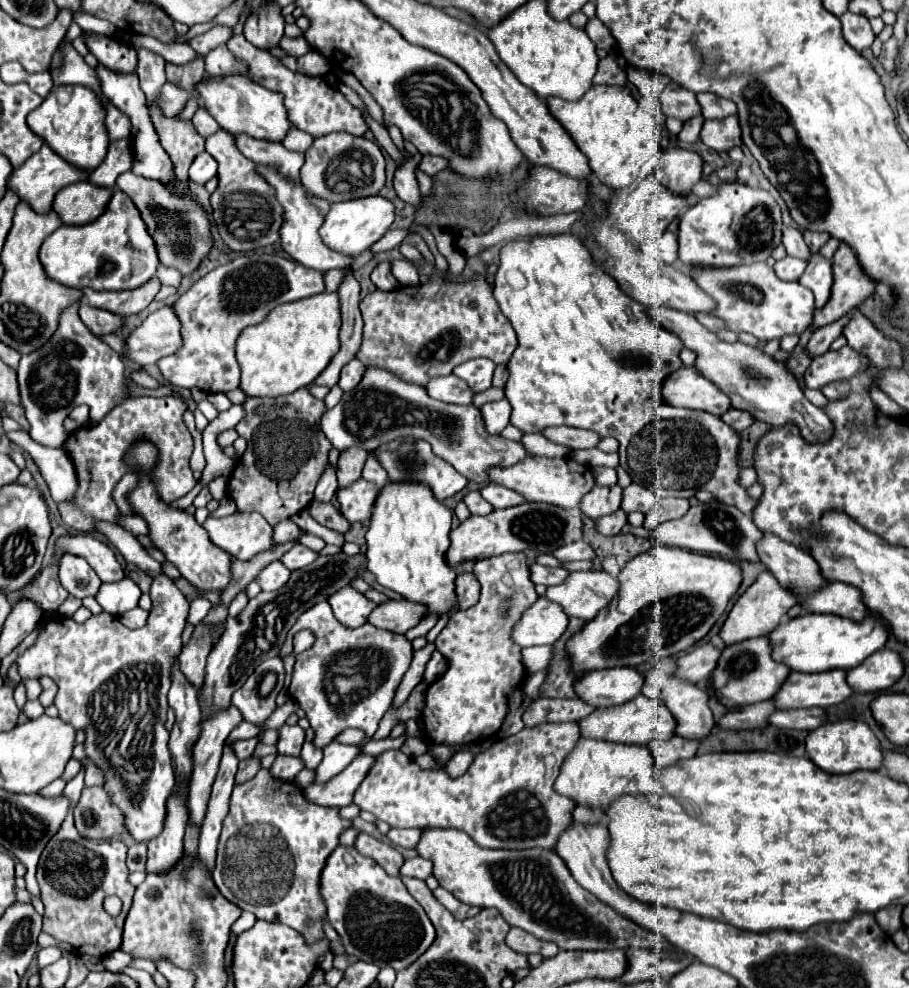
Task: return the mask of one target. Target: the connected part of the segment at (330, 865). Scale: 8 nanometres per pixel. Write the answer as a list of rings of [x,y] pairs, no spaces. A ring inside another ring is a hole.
[[[338,846],[330,854],[320,876],[320,896],[326,904],[328,922],[340,934],[344,950],[364,962],[378,964],[380,968],[408,968],[436,938],[436,930],[432,928],[424,908],[420,908],[420,904],[410,896],[402,880],[388,876],[384,868],[380,868],[372,858],[356,852],[354,846]],[[346,852],[356,858],[352,866],[346,866],[342,860]]]

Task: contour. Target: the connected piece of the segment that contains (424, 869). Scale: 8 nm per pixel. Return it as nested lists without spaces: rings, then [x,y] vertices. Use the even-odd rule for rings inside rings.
[[[420,856],[410,858],[410,860],[404,862],[400,874],[406,874],[406,876],[414,876],[414,878],[426,880],[428,876],[432,876],[432,862],[430,862],[430,860],[424,860],[424,858],[420,858]]]

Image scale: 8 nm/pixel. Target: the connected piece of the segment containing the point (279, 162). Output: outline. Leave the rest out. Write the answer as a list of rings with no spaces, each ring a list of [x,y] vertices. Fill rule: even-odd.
[[[244,134],[236,136],[236,144],[246,158],[256,160],[256,164],[264,164],[266,168],[274,166],[282,176],[288,176],[290,180],[296,180],[296,184],[300,184],[298,170],[304,164],[304,154],[290,152],[282,144],[256,140]]]

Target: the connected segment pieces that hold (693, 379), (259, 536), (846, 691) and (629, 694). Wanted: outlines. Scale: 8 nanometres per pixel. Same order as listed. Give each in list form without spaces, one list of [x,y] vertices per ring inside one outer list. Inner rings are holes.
[[[680,368],[672,372],[662,386],[662,398],[680,408],[704,410],[722,416],[730,408],[730,400],[694,368]]]
[[[234,512],[226,518],[208,516],[202,526],[216,546],[238,560],[252,560],[252,556],[278,546],[272,542],[272,526],[258,512]]]
[[[828,670],[820,674],[790,672],[772,700],[776,704],[776,710],[812,708],[812,706],[828,708],[844,702],[850,694],[852,690],[846,684],[844,670]]]
[[[634,668],[586,672],[576,682],[576,694],[590,706],[618,706],[642,694],[644,676]]]

